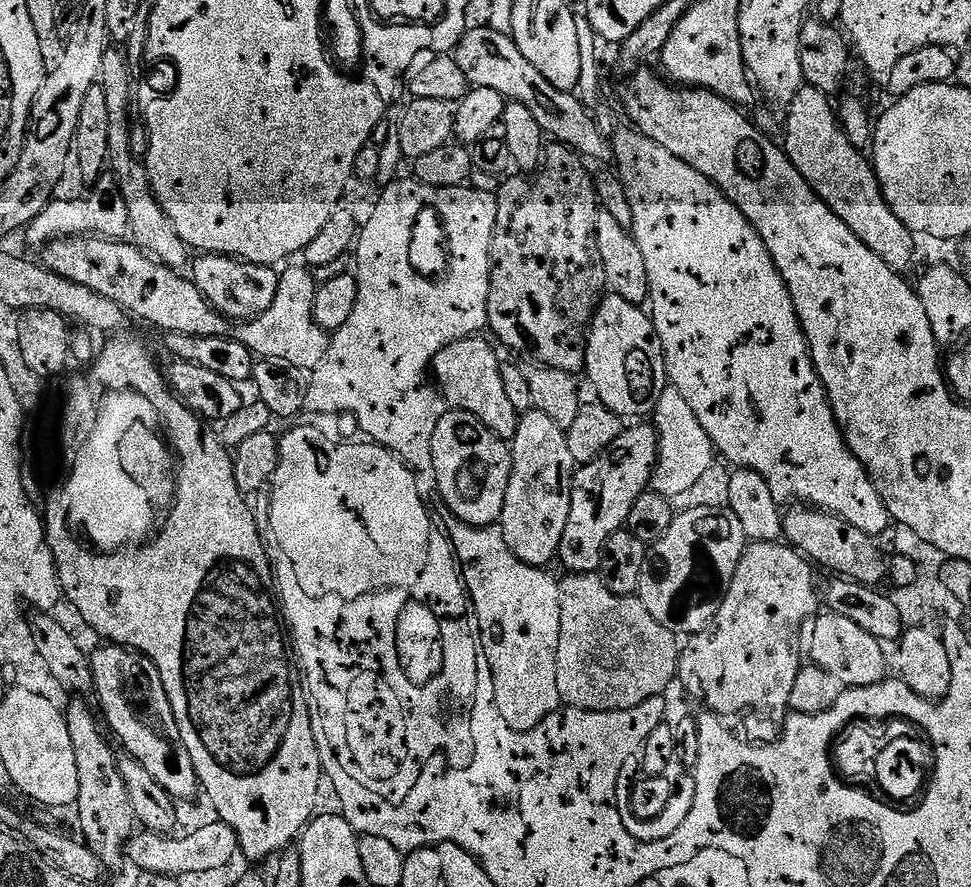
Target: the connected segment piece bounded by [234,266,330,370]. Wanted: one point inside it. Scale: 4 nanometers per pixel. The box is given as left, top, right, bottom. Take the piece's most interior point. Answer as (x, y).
(288, 332)

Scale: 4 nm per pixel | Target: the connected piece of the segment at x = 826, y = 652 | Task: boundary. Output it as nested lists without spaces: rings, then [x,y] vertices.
[[[833,614],[824,615],[811,625],[813,626],[812,641],[808,644],[809,650],[812,651],[811,663],[828,672],[829,676],[838,678],[838,682],[845,689],[865,688],[884,683],[889,675],[888,662],[890,666],[889,658],[887,660],[884,657],[885,645],[866,630],[862,630],[856,623],[850,622],[848,618]]]

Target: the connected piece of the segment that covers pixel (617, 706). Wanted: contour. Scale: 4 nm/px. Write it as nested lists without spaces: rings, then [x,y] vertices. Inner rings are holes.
[[[596,572],[565,577],[559,581],[561,701],[567,707],[587,712],[625,712],[647,699],[663,696],[675,678],[675,666],[680,659],[676,635],[654,622],[639,595],[614,595]]]

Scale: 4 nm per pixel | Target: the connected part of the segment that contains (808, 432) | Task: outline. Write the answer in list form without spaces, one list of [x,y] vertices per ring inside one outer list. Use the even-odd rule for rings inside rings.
[[[631,127],[628,128],[622,129],[616,137],[611,137],[612,160],[620,181],[624,183],[626,198],[630,202],[632,237],[642,250],[642,258],[646,258],[647,303],[652,304],[652,308],[650,307],[652,325],[656,327],[656,333],[662,342],[664,365],[669,385],[671,385],[665,388],[662,398],[658,398],[658,406],[654,413],[656,468],[652,472],[651,491],[665,496],[668,492],[684,492],[684,488],[688,488],[688,484],[696,484],[696,476],[700,476],[700,472],[704,472],[704,468],[708,468],[708,440],[704,440],[704,436],[710,434],[714,446],[729,465],[736,468],[749,468],[762,474],[762,478],[766,478],[766,486],[770,486],[770,494],[774,494],[777,504],[788,506],[793,502],[799,502],[804,506],[819,508],[831,515],[839,516],[850,526],[867,532],[873,538],[878,537],[890,525],[888,511],[874,482],[862,466],[862,462],[858,462],[858,458],[848,449],[848,443],[844,441],[844,436],[832,413],[826,390],[816,372],[812,353],[808,350],[808,343],[804,337],[800,319],[794,310],[794,302],[790,298],[790,290],[786,290],[786,282],[782,278],[782,274],[778,274],[762,238],[754,230],[754,226],[750,226],[750,222],[744,217],[742,210],[738,210],[738,206],[730,203],[722,194],[722,190],[718,190],[718,186],[714,186],[714,182],[710,182],[710,178],[698,174],[698,170],[694,170],[694,166],[686,166],[686,162],[682,162],[682,158],[674,158],[674,154],[670,154],[670,150],[662,150],[662,146],[658,146],[658,142],[646,138],[641,132],[635,131]]]

